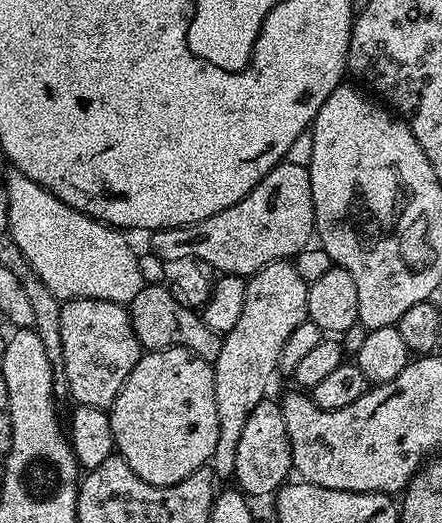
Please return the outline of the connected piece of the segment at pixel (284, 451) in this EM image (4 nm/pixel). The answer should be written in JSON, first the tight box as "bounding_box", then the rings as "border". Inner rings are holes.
{"bounding_box":[233,397,294,496],"border":[[[265,397],[248,413],[248,422],[244,425],[244,434],[240,437],[240,445],[236,445],[236,465],[233,478],[238,479],[237,486],[247,496],[273,496],[278,488],[291,478],[294,462],[292,461],[292,445],[288,441],[288,425],[284,421],[281,402]]]}

